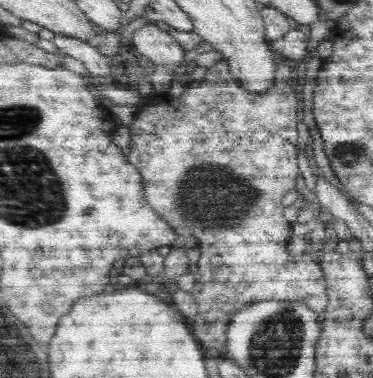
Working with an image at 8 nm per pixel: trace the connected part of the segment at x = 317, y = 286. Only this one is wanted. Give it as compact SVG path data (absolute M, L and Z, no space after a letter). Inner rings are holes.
M274 49L274 54L277 55L277 63L279 68L276 72L276 81L273 88L267 90L265 94L251 94L243 89L237 82L211 82L211 68L208 68L206 76L199 82L191 82L189 88L179 96L179 98L172 98L166 93L157 94L153 100L146 100L146 103L139 107L133 121L126 127L129 129L131 151L127 154L127 160L137 168L141 173L144 184L144 197L147 204L163 219L170 223L170 227L179 240L184 242L186 238L197 238L198 245L201 248L209 251L205 258L201 258L199 262L197 276L194 278L194 285L192 288L192 295L198 306L195 318L193 318L193 330L195 330L195 338L199 340L203 351L215 350L225 355L227 347L226 334L227 318L231 318L237 310L241 310L243 306L249 306L253 302L259 300L285 300L285 302L293 303L299 301L300 305L303 302L310 310L315 312L324 312L328 304L328 292L326 281L320 263L314 258L313 253L307 252L299 258L293 258L287 252L287 245L292 239L291 223L285 219L283 211L283 196L287 192L295 189L297 184L297 176L299 176L299 169L297 166L297 139L299 132L297 132L297 123L300 119L301 101L300 96L293 91L292 72L293 64L287 60L286 56L280 54L277 49Z

